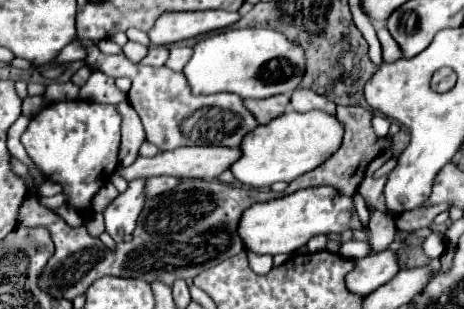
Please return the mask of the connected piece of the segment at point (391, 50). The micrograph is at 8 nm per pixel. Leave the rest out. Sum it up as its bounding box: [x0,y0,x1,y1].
[376,25,402,63]

